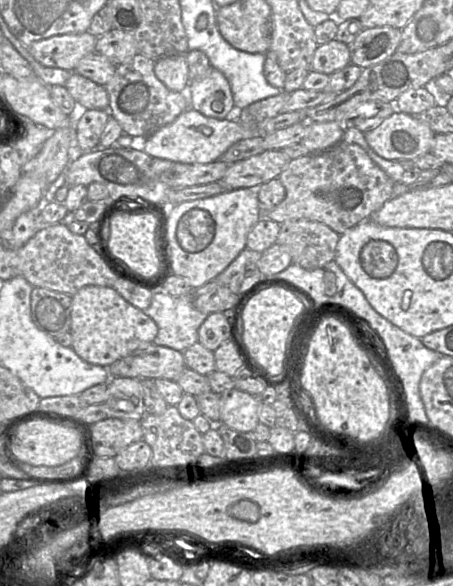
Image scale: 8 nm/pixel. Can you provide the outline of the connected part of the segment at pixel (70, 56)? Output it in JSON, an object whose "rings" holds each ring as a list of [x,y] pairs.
{"rings":[[[88,31],[57,35],[33,42],[28,50],[43,66],[74,71],[84,57],[96,52],[97,38]]]}

